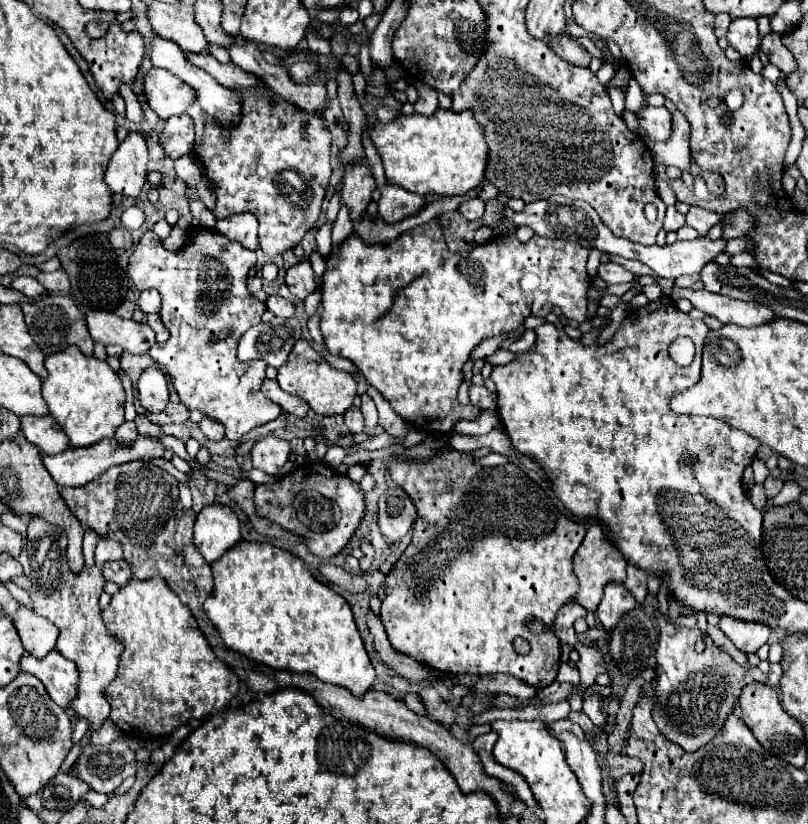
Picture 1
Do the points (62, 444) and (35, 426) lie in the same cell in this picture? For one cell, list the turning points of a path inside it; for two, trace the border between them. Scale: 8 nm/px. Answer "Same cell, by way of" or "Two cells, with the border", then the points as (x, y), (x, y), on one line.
Same cell, by way of (47, 438)

